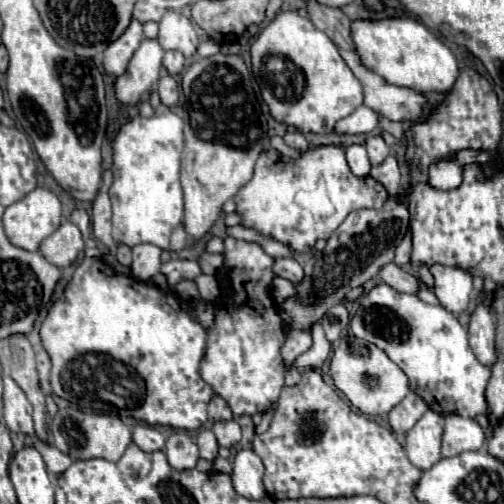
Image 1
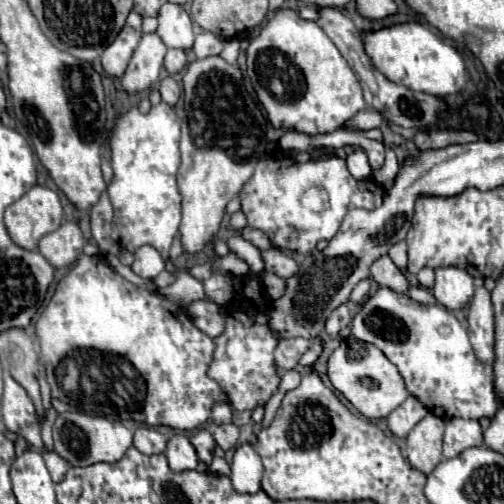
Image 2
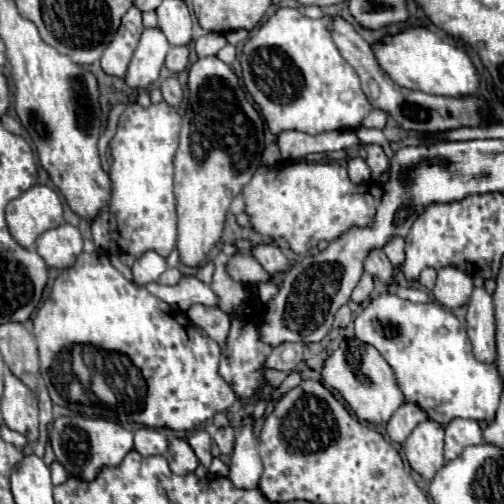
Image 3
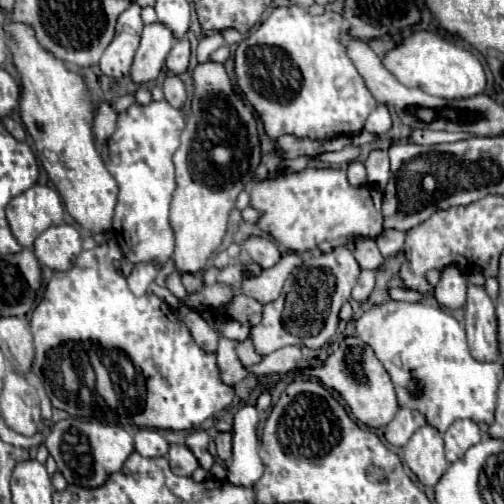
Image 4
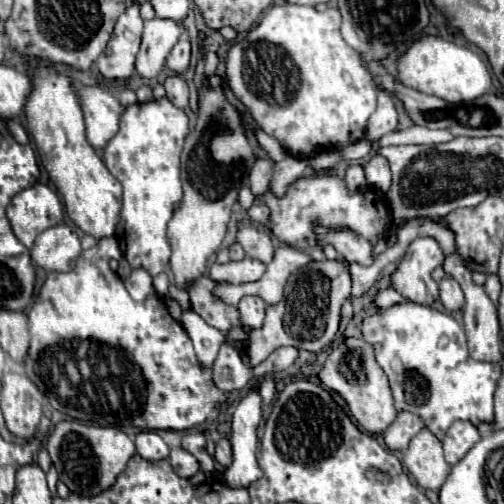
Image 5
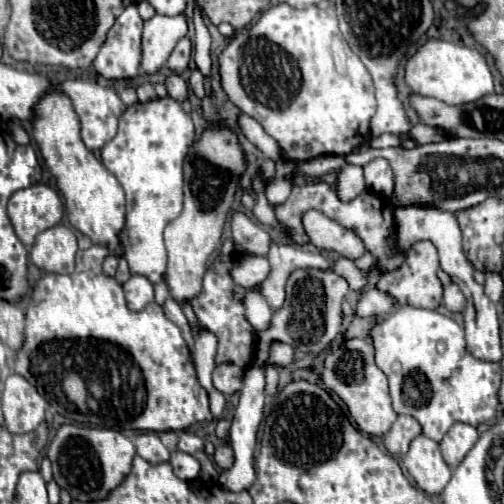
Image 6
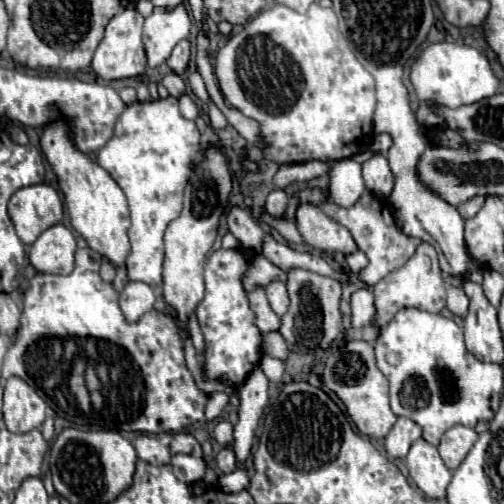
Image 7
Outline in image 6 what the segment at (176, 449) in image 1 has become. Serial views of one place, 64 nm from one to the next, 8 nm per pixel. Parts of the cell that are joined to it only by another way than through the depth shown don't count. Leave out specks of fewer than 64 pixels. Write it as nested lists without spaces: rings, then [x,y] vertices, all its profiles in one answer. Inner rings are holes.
[[[174,450],[174,452],[172,452],[170,464],[172,464],[176,476],[178,476],[180,480],[186,480],[186,482],[198,478],[200,468],[202,468],[200,462],[198,462],[194,456],[190,456],[190,454],[186,454],[186,452],[180,452],[180,450]]]

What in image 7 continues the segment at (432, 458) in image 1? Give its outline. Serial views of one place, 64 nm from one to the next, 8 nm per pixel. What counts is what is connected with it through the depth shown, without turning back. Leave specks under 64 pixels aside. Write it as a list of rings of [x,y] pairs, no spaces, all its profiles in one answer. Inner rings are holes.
[[[416,440],[406,456],[408,474],[414,484],[428,496],[428,498],[446,498],[446,488],[452,480],[452,470],[448,470],[438,454],[438,450],[428,444],[426,440]]]

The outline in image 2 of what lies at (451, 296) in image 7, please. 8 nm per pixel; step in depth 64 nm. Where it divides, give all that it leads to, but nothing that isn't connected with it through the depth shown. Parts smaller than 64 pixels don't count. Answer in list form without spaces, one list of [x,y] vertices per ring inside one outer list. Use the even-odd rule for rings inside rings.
[[[436,268],[436,284],[432,288],[438,304],[448,310],[460,310],[474,294],[472,276],[460,268]]]

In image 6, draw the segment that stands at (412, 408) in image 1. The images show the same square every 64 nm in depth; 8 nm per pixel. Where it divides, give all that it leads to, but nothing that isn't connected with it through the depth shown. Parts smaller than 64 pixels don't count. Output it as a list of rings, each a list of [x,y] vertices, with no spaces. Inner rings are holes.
[[[398,416],[394,426],[384,436],[384,446],[392,456],[404,456],[410,442],[420,436],[420,424],[412,416]]]

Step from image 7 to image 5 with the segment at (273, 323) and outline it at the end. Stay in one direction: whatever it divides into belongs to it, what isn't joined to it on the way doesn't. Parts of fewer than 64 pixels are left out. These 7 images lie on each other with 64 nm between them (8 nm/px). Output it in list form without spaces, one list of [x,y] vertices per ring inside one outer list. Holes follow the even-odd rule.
[[[244,296],[238,304],[240,310],[240,318],[246,326],[250,328],[260,328],[264,324],[264,316],[266,316],[266,304],[264,300],[260,300],[260,296]]]

